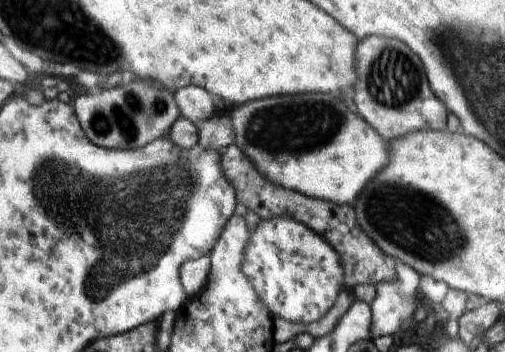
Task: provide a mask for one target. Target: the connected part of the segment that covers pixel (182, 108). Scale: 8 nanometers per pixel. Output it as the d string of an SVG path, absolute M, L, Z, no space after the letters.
M191 85L191 87L179 88L173 97L180 115L192 121L198 130L214 113L213 101L209 99L209 93L201 87Z

